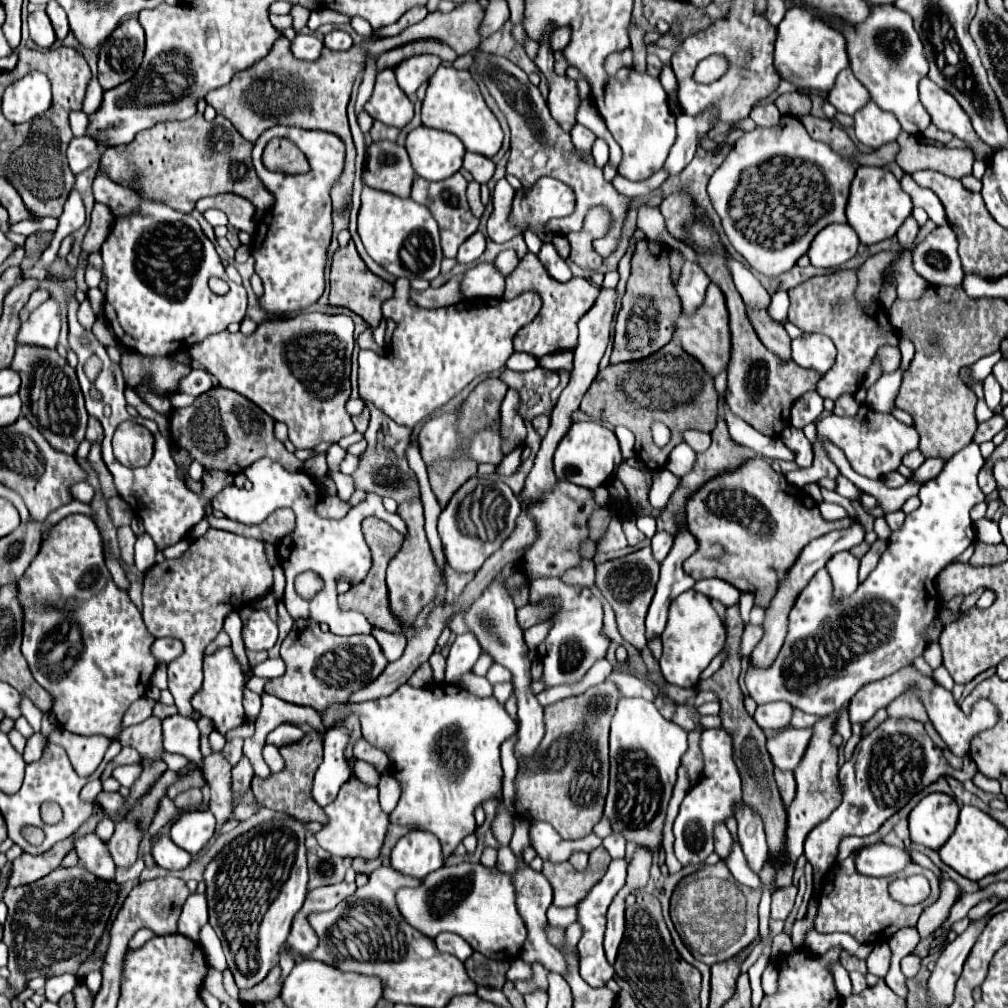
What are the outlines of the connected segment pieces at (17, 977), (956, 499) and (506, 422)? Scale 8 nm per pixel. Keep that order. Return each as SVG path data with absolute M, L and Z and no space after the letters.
M81 865L71 869L57 867L35 883L7 887L3 901L9 907L9 915L3 925L3 943L9 947L11 987L23 991L27 981L37 975L53 977L75 973L101 937L101 931L111 917L115 899L117 883L105 883L89 875L89 871Z
M973 441L947 461L941 475L937 475L935 479L927 481L921 487L919 491L921 507L907 515L899 531L893 531L893 535L889 537L887 551L879 559L879 565L871 571L865 583L859 585L859 589L853 593L853 599L849 599L847 603L833 603L831 595L833 585L829 573L827 569L817 571L817 575L809 581L805 591L801 591L793 611L789 613L789 635L773 665L767 669L749 665L747 669L745 685L749 695L757 701L757 705L771 701L787 701L795 709L801 709L805 713L817 717L829 715L837 711L837 707L849 703L851 697L863 685L883 679L899 671L901 667L911 665L913 659L923 653L927 643L923 641L921 631L937 615L937 605L939 605L935 577L975 541L975 531L969 511L979 501L985 501L985 495L977 485L977 473L983 467L983 463L985 459L981 457L979 445Z
M509 389L503 405L501 405L501 427L503 427L503 453L507 455L517 445L525 441L525 423L519 415L519 393L515 389Z

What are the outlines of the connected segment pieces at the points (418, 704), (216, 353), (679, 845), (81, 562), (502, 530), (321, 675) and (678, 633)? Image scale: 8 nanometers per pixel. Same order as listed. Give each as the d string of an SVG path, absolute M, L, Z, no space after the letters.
M403 685L389 697L353 704L349 711L359 717L363 737L389 755L393 765L391 773L403 785L401 799L391 813L391 823L417 825L419 829L431 831L435 837L439 837L443 845L443 855L449 857L461 843L461 839L473 833L475 809L489 799L501 799L503 769L499 747L513 733L517 733L517 721L495 697L481 699L459 685L435 685L430 688Z
M301 313L295 317L265 321L249 337L243 333L217 333L189 349L189 355L199 361L211 375L217 377L219 385L233 389L255 405L259 405L275 421L289 427L289 439L295 449L313 449L323 441L339 441L355 431L351 415L345 403L351 397L351 351L353 351L353 319L347 315L323 315L323 313Z
M723 727L705 729L701 735L701 751L705 757L705 769L701 781L687 791L673 825L675 857L683 867L701 865L713 853L713 825L717 821L725 821L731 815L733 805L741 801L741 777L733 761L731 735Z
M69 515L61 519L25 575L19 581L21 603L25 605L25 631L21 651L31 667L35 681L45 687L55 703L53 713L59 725L77 735L117 737L123 731L121 719L129 705L145 695L151 673L159 665L149 647L153 635L147 631L139 609L133 605L125 589L119 589L103 561L101 533L91 517Z
M473 477L451 497L449 505L439 515L439 537L443 541L443 553L453 571L469 573L477 571L483 561L493 555L503 541L515 529L515 519L521 511L519 497L503 481L489 481Z
M297 619L291 633L281 645L281 659L287 665L285 675L269 679L265 691L283 701L295 705L309 705L323 711L331 703L345 703L347 697L375 681L387 665L379 643L373 635L353 635L339 637L333 633L323 633L317 621Z
M685 591L681 593L669 607L669 619L665 631L661 633L663 641L663 655L659 659L661 673L667 683L695 689L699 683L701 671L711 663L711 659L723 649L725 645L725 625L717 611L711 605L711 599L699 591Z

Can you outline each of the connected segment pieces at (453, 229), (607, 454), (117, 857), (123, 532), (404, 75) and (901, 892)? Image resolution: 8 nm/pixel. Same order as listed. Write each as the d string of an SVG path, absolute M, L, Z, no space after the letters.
M455 173L449 179L437 181L437 183L427 181L423 177L415 177L415 181L413 181L411 199L415 203L419 203L419 205L425 205L431 211L431 215L435 217L435 221L439 225L439 231L441 231L441 247L443 247L445 257L455 257L459 245L467 237L471 237L479 227L479 219L471 213L471 207L467 203L465 189L467 189L467 181L465 181L465 177L461 173Z
M587 421L587 423L573 423L571 429L565 433L565 437L559 441L559 447L555 451L555 475L559 481L569 481L587 489L595 489L603 485L619 467L623 461L619 441L615 433L599 423Z
M121 821L119 825L115 825L113 837L105 845L117 867L129 869L137 861L137 849L141 837L143 835L133 821Z
M119 527L117 531L117 537L119 537L119 547L121 547L121 559L131 565L133 563L133 545L137 541L135 533L131 531L131 527Z
M417 55L413 59L407 59L405 63L399 63L395 67L395 75L399 81L399 87L405 91L405 95L415 101L415 91L431 79L431 75L441 65L441 59L433 55Z
M923 875L895 879L889 883L889 895L903 905L917 905L929 897L929 881Z

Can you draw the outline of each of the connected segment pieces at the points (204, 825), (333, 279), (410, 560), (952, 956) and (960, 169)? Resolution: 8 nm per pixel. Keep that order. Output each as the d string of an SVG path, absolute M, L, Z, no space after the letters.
M211 811L185 813L171 827L171 839L191 855L197 855L215 833L215 817Z
M349 241L347 247L339 247L339 249L335 251L333 261L331 261L329 285L331 285L331 291L329 291L329 305L331 305L331 307L347 307L347 309L351 309L353 313L361 315L361 317L369 323L369 329L367 329L365 333L361 333L361 337L357 339L359 347L361 347L361 349L373 349L375 353L383 355L383 349L373 343L371 331L373 331L373 329L379 325L379 321L381 321L381 303L383 303L385 299L389 299L389 295L393 295L395 287L393 287L389 281L385 281L385 279L373 275L373 273L367 269L367 265L365 265L363 259L359 257L359 253L357 253L353 241Z
M417 497L407 499L405 503L399 505L397 513L407 523L407 537L403 541L403 547L399 549L399 553L391 559L391 563L387 567L387 587L389 587L391 609L403 621L403 631L409 631L417 613L421 611L421 607L425 607L423 599L429 603L429 599L433 599L433 595L435 595L437 565L433 561L433 553L429 549L429 543L427 543L427 537L423 531L423 503L421 503L421 499L417 499Z
M985 915L981 919L971 921L969 927L943 949L943 953L937 959L937 965L933 969L933 975L927 983L929 997L935 1005L947 1005L949 1007L953 1003L955 983L961 977L963 965L965 965L975 941L983 933L985 925L989 923L989 919L991 919L991 915Z
M901 133L897 137L901 143L901 151L897 155L897 165L905 173L913 173L917 169L939 169L949 177L961 179L971 173L973 167L973 151L971 149L949 149L949 147L929 147L917 141L917 137L909 133Z

